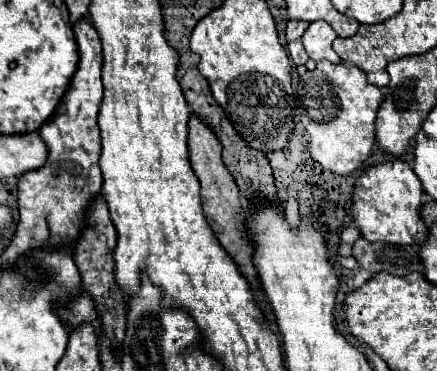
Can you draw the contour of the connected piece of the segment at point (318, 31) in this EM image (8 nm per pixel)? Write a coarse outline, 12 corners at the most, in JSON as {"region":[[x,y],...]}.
{"region":[[313,21],[303,45],[313,61],[341,63],[331,43],[337,33]]}

